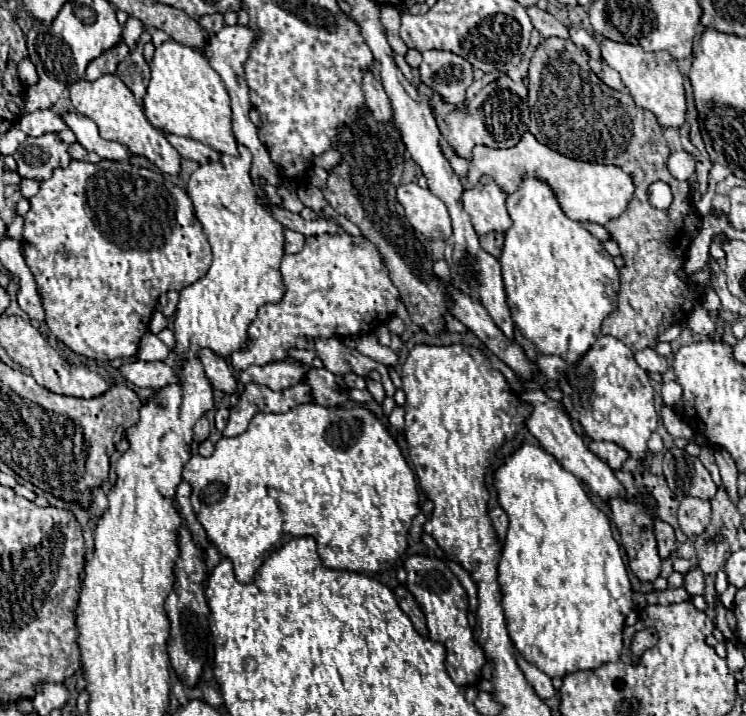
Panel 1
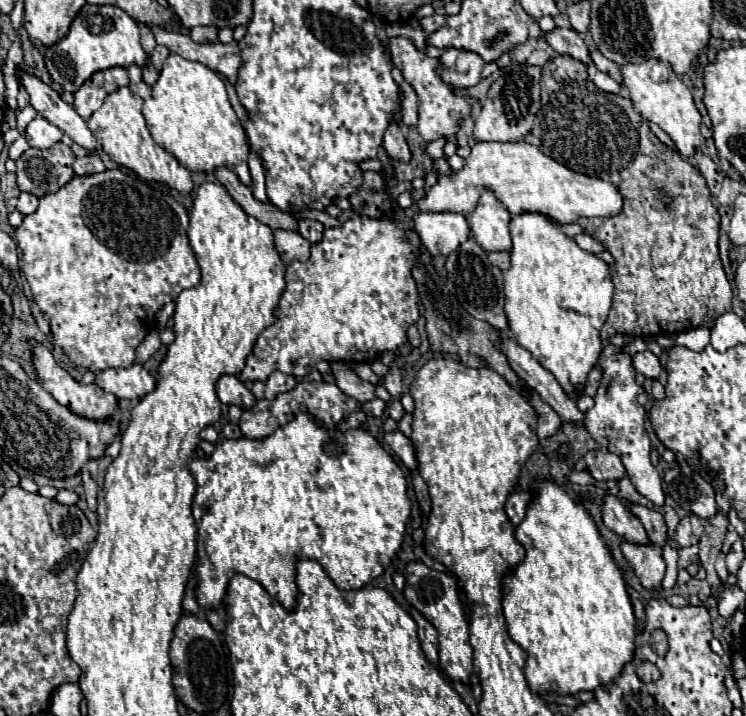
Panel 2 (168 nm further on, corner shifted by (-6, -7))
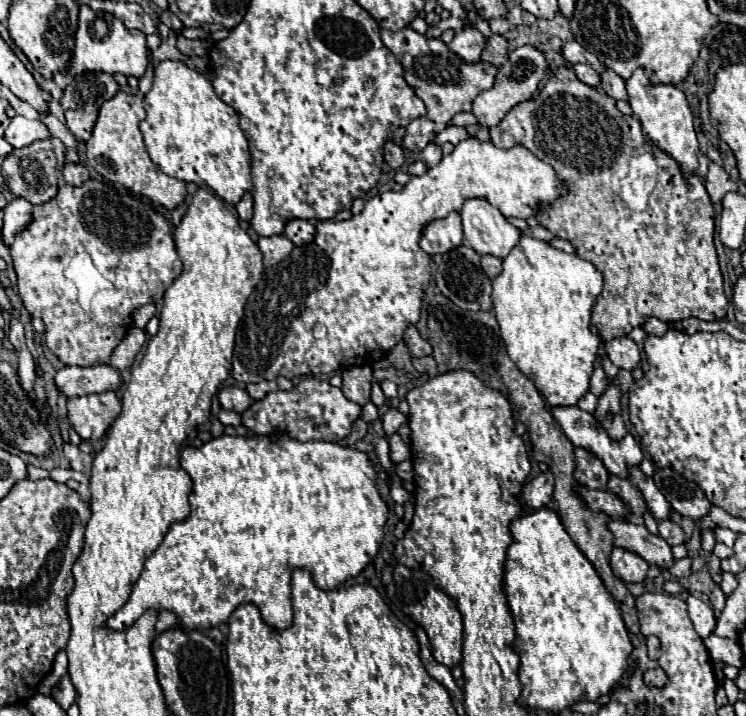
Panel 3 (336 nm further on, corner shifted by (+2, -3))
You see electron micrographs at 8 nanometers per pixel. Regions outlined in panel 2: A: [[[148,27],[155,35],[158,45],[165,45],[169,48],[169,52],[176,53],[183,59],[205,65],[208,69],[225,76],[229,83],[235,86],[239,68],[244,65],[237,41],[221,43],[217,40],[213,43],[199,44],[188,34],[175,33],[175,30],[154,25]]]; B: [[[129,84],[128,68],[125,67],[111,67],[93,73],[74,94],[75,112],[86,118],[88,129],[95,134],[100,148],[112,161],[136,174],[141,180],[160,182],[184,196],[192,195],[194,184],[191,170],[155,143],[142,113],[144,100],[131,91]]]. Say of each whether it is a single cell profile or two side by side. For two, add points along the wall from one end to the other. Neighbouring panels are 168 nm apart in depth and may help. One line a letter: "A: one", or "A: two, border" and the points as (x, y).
A: one
B: two, border (127, 86), (124, 85), (116, 88), (102, 101), (100, 107), (86, 118)

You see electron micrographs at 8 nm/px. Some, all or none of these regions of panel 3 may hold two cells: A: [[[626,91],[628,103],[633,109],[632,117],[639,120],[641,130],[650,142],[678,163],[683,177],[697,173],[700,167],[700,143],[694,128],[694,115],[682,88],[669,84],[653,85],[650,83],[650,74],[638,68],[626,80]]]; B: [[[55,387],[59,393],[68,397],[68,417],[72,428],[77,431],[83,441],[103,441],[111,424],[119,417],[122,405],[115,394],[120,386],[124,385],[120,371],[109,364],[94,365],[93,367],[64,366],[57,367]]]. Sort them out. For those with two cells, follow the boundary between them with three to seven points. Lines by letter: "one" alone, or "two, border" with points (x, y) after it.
A: one
B: two, border (115, 391), (112, 389), (102, 390), (68, 398)

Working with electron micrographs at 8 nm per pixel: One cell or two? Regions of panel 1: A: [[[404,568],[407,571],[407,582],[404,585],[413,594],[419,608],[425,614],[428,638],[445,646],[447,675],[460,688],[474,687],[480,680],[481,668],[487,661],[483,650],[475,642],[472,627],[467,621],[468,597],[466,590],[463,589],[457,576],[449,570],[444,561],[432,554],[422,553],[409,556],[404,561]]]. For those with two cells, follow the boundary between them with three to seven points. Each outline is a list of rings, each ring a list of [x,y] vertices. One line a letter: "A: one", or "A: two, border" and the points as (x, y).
A: one

